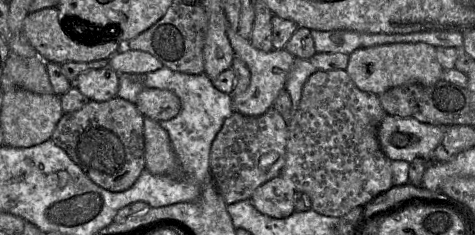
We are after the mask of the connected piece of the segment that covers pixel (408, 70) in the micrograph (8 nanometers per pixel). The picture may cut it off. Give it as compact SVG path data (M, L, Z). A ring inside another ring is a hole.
M422 42L392 43L357 49L350 54L346 70L360 90L379 96L390 88L401 85L434 85L442 80L444 72L437 60L436 47Z

